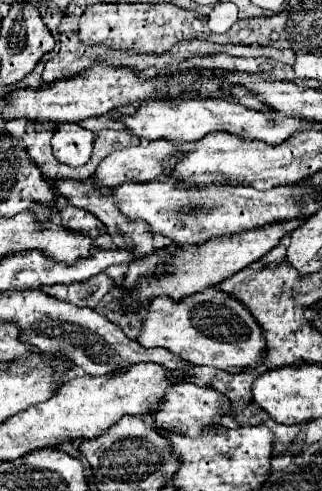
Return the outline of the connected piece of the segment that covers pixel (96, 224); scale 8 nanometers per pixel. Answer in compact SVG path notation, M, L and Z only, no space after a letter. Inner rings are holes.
M66 205L64 209L60 209L60 217L62 217L62 227L72 233L82 233L92 239L96 239L100 233L106 233L106 225L98 217L74 205Z

